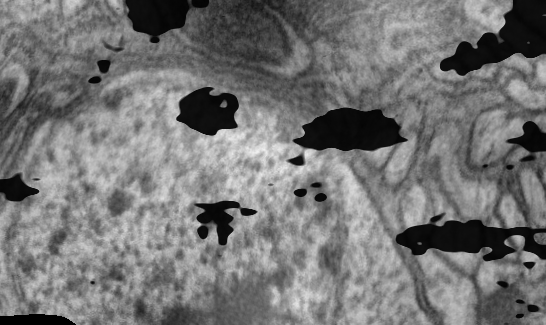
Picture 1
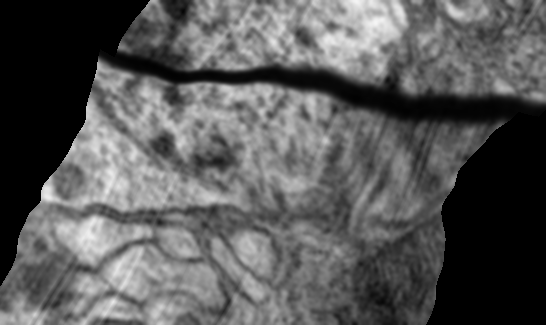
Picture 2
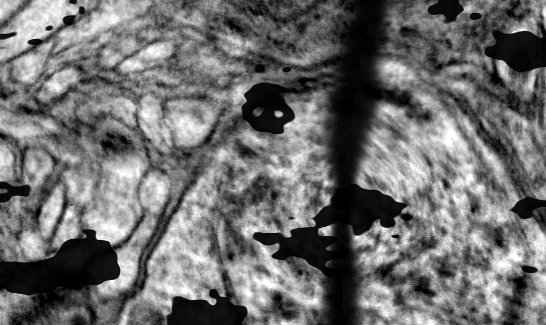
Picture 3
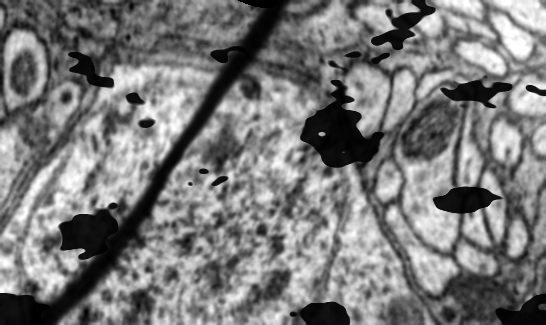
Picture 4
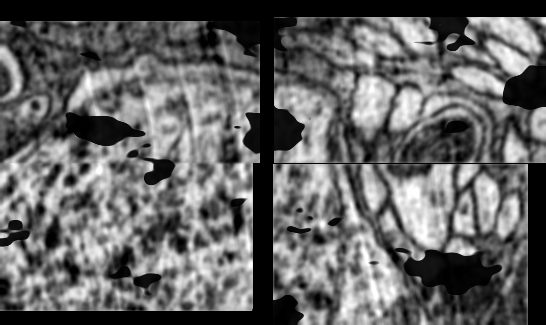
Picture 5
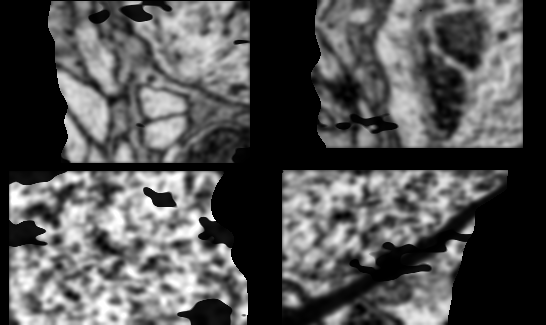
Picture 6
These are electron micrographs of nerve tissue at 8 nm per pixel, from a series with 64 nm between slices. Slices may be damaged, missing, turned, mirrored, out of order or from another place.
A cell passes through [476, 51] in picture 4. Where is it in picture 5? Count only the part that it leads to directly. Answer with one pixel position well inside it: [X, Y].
[479, 78]

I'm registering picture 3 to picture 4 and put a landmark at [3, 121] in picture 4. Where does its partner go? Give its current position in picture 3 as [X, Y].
[535, 99]

